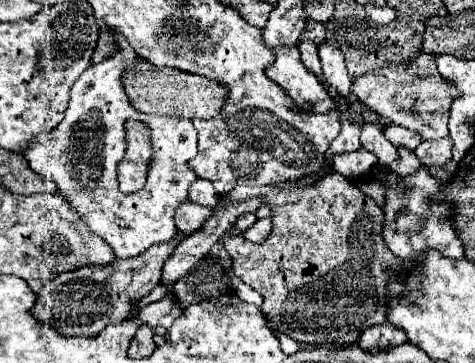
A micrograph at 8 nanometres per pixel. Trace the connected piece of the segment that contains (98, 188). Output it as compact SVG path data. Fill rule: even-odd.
M117 32L115 44L117 52L111 58L89 66L77 78L71 88L65 118L53 130L41 134L41 138L29 146L25 158L29 168L57 184L59 194L77 210L89 230L113 248L117 258L131 258L153 244L171 242L179 236L175 210L179 204L187 202L187 188L197 180L187 166L197 154L197 130L187 118L147 116L129 104L121 84L121 72L135 64L135 52ZM129 118L139 118L149 126L155 150L147 184L135 194L123 194L117 186L117 164L125 154L123 124Z

